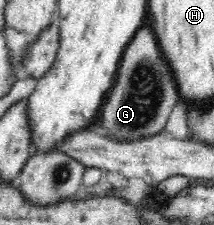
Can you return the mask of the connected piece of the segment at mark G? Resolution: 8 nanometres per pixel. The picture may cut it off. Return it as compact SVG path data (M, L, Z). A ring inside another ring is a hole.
M148 24L136 32L123 52L117 70L96 124L112 132L116 142L132 143L163 132L172 114L182 108L183 94L180 94L178 80L175 80L176 72L165 56L155 30Z

